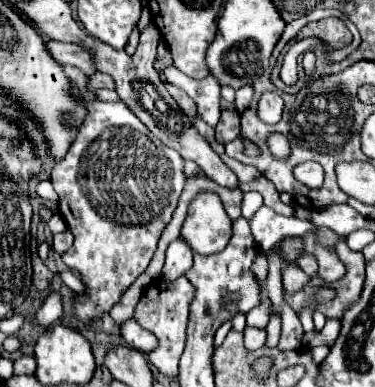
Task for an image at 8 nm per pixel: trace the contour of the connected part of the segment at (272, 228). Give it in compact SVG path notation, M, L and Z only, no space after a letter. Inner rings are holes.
M262 205L250 219L250 227L256 239L256 245L260 249L270 249L276 241L280 241L286 235L314 235L318 227L308 219L298 217L282 217L274 213L270 207Z

